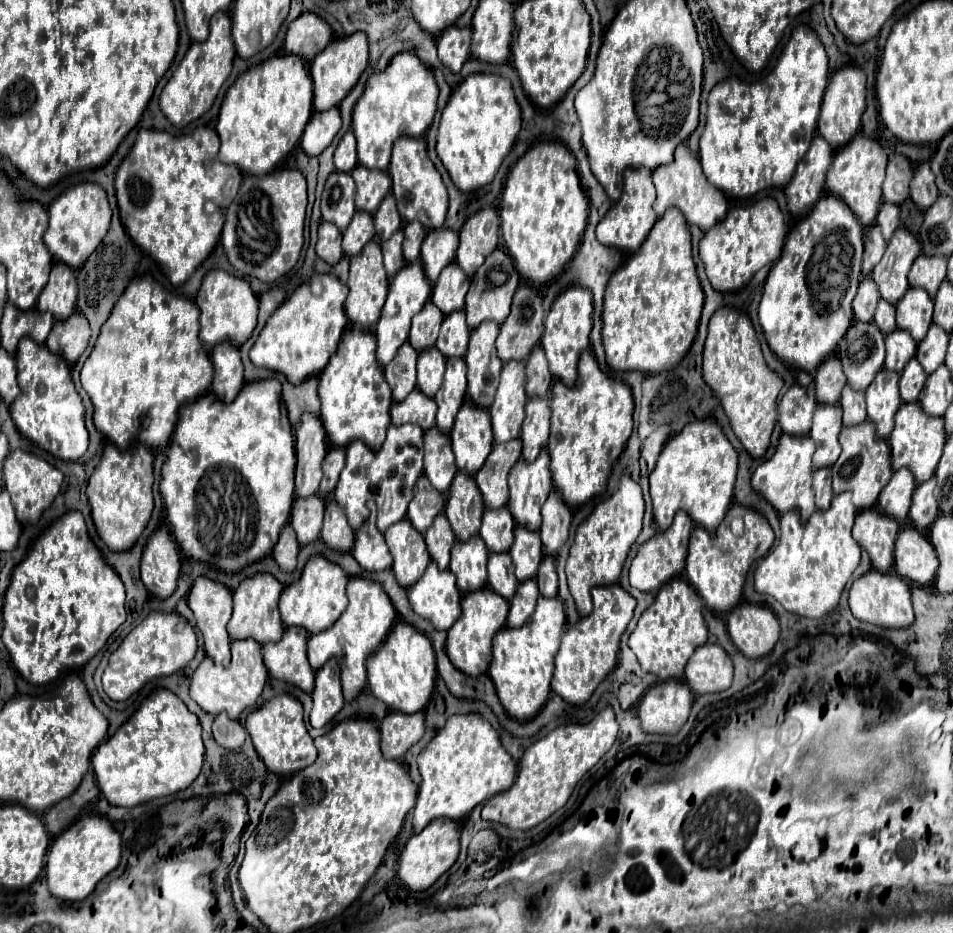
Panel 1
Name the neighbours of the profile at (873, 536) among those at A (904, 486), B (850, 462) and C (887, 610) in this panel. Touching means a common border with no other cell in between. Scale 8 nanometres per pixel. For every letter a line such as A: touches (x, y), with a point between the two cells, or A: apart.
A: touches (888, 515)
B: touches (867, 508)
C: touches (880, 571)

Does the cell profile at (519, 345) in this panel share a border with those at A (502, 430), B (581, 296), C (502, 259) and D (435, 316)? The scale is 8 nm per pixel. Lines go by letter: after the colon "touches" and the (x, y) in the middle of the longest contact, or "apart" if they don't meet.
A: touches (513, 361)
B: touches (543, 328)
C: touches (511, 303)
D: apart

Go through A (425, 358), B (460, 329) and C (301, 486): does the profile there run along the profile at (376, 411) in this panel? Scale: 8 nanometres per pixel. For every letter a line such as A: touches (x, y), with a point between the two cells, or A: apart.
A: apart
B: apart
C: touches (324, 430)

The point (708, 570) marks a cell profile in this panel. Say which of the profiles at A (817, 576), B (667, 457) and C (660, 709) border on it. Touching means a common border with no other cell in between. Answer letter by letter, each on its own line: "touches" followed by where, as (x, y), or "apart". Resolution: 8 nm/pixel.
A: touches (761, 558)
B: touches (718, 525)
C: apart

